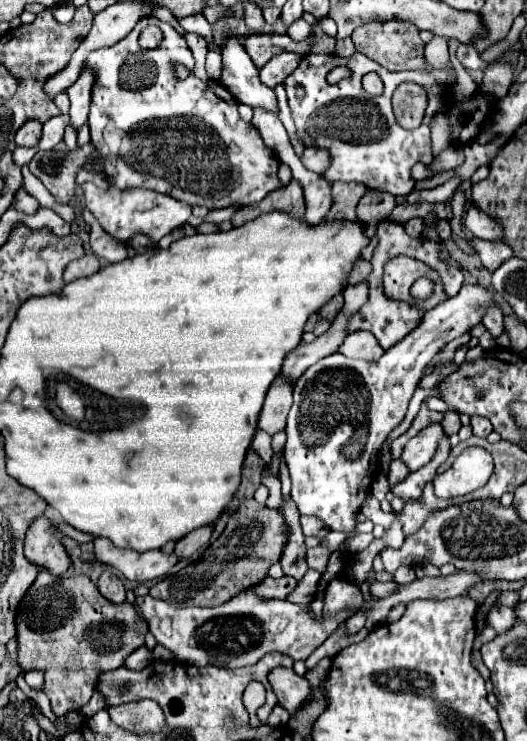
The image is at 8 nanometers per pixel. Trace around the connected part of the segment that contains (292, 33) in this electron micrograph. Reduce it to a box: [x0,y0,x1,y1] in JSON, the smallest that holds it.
[288,20,312,42]

